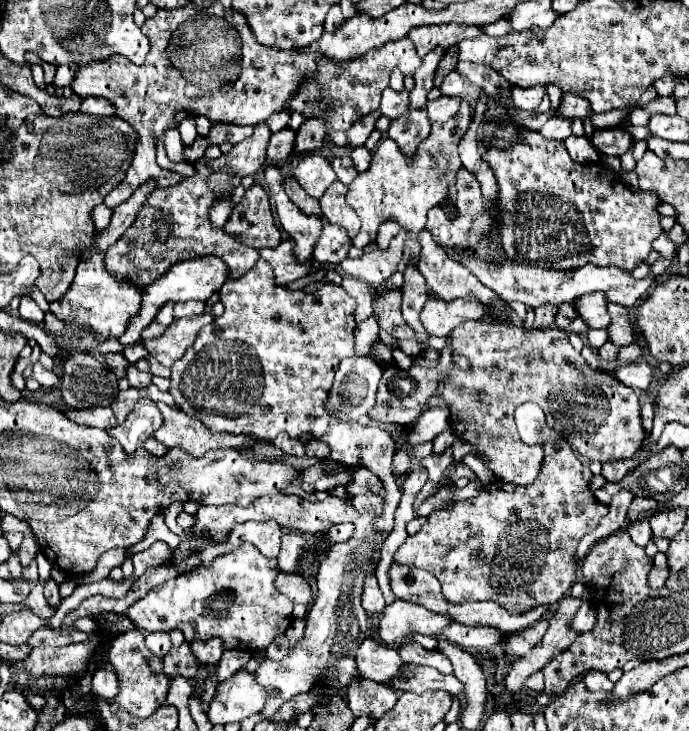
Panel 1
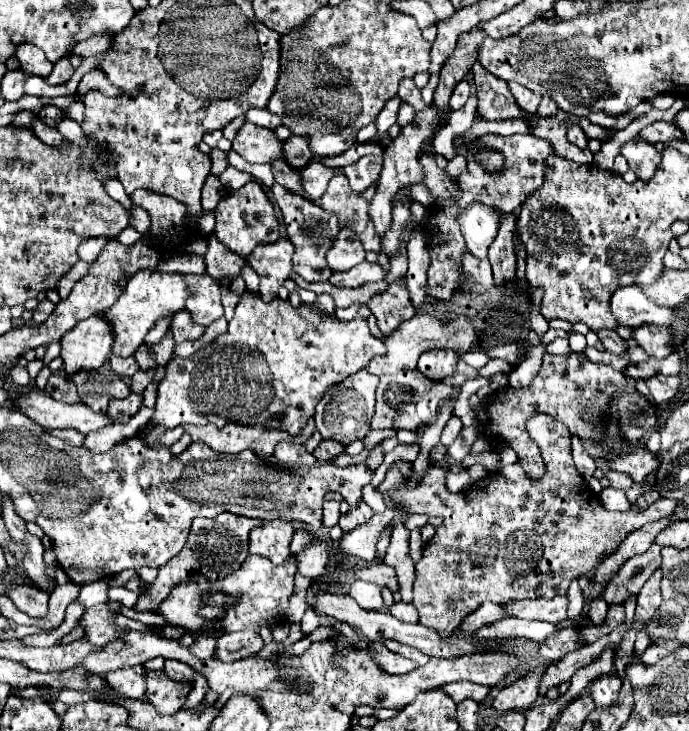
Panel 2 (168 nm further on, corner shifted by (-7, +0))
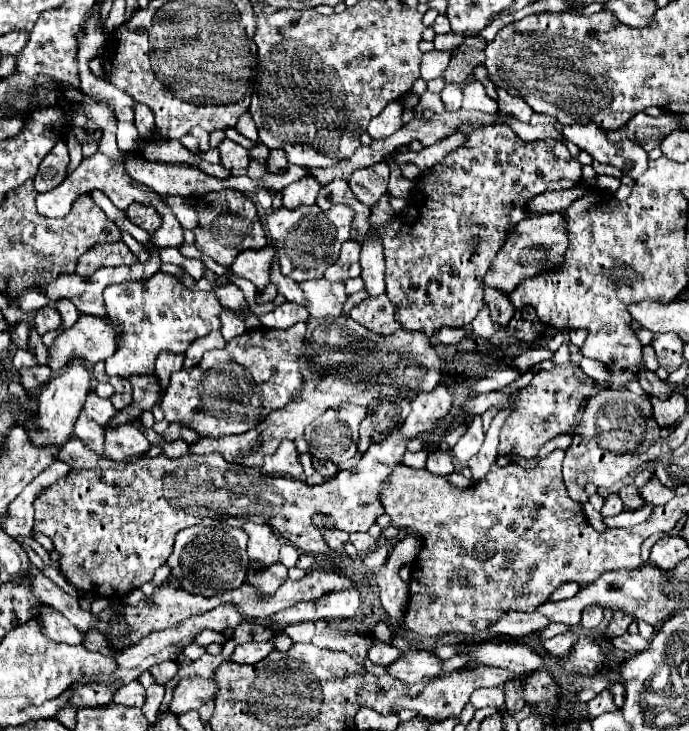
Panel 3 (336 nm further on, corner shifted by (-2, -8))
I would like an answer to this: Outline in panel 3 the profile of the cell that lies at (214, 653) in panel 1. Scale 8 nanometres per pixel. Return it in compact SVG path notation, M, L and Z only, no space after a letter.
M246 642L234 648L230 660L238 664L258 664L262 658L266 658L272 650L270 642Z

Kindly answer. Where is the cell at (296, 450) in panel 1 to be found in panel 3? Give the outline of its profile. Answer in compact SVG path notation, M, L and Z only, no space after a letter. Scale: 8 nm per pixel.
M286 440L278 446L278 450L264 458L262 472L270 476L290 476L296 480L304 480L304 468L298 458L298 450L294 442Z

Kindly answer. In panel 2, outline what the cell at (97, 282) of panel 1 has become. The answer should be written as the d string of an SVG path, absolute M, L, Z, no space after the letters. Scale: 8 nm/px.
M101 316L81 320L61 338L61 358L65 378L71 380L81 370L97 370L111 356L111 324Z

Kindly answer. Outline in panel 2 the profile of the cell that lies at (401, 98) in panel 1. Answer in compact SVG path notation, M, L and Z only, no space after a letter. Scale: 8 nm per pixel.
M429 106L423 112L417 112L415 120L409 126L401 128L399 136L385 148L385 154L383 154L383 172L381 172L379 182L377 182L375 196L371 198L371 206L369 206L369 218L371 218L373 226L375 226L375 234L379 238L383 238L385 232L391 226L391 220L393 220L393 204L391 204L391 200L395 198L395 192L399 192L399 188L405 188L405 186L411 186L411 184L423 180L423 166L419 164L417 154L419 154L421 144L427 142L433 136L433 132L437 130L439 120L441 120L441 114L433 106Z

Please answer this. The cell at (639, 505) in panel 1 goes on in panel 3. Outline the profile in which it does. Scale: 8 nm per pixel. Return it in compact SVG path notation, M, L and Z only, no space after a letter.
M628 484L628 486L620 488L620 490L618 490L618 496L622 498L622 502L624 502L624 506L626 506L628 510L638 510L638 508L646 506L646 502L642 500L642 496L638 494L638 490L636 490L634 484Z

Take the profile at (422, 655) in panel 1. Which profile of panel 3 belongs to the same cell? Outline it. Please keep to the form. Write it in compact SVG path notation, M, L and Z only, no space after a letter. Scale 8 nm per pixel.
M376 642L370 650L368 650L368 658L374 662L374 664L380 664L380 666L386 666L386 664L392 664L394 660L398 660L402 656L402 652L398 648L394 648L392 644L384 644L384 642Z

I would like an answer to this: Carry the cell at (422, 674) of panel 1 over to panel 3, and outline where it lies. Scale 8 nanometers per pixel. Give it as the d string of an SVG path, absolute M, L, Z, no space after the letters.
M478 688L470 696L470 704L474 708L484 708L484 706L502 708L504 706L504 692L502 692L502 688Z

